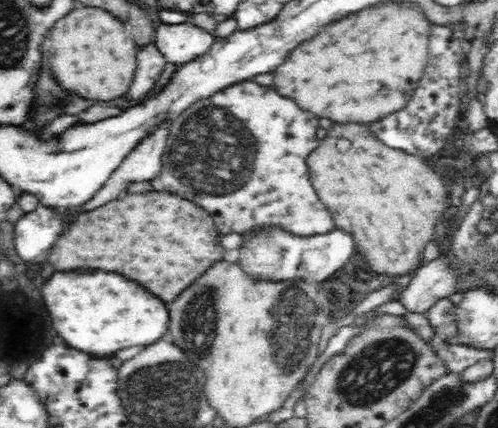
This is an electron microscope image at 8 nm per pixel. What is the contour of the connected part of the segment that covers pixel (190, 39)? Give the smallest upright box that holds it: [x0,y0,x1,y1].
[153,21,215,66]

